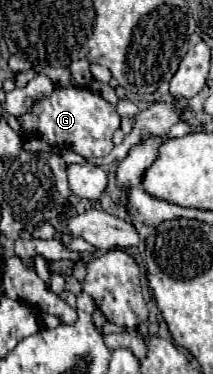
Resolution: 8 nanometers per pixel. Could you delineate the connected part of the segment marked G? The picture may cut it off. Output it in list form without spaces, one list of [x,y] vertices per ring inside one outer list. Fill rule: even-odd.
[[[57,86],[53,90],[51,98],[37,102],[31,112],[21,116],[21,122],[23,122],[23,136],[31,138],[29,142],[23,144],[23,150],[29,150],[29,152],[61,152],[61,148],[69,148],[69,150],[81,154],[83,158],[103,158],[113,150],[111,136],[119,128],[119,114],[117,114],[115,106],[111,106],[109,102],[105,102],[101,96],[93,94],[87,88],[59,88]]]

